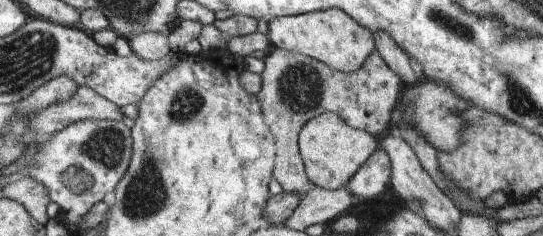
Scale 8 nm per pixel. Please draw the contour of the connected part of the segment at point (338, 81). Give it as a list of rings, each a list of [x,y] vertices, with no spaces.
[[[271,48],[265,54],[262,62],[263,69],[259,74],[261,78],[260,90],[254,96],[259,102],[264,122],[270,122],[266,126],[274,134],[274,142],[276,142],[276,164],[273,166],[272,176],[280,184],[283,191],[296,193],[299,198],[307,192],[306,182],[308,182],[308,176],[306,175],[297,145],[297,134],[304,126],[304,123],[320,113],[330,111],[339,116],[348,126],[358,130],[365,130],[377,136],[388,128],[392,110],[394,110],[394,106],[396,106],[402,92],[400,78],[384,64],[384,61],[375,50],[365,58],[363,65],[352,73],[333,71],[325,64],[319,63],[310,57],[276,48]]]

